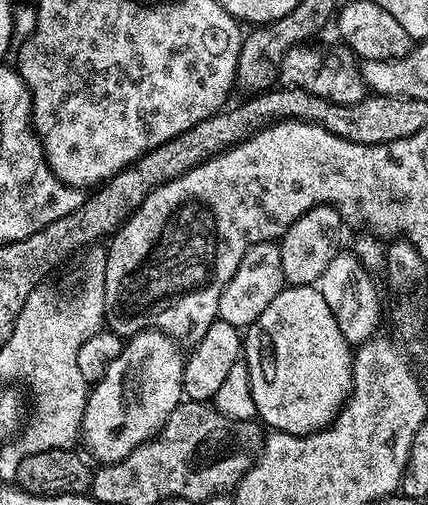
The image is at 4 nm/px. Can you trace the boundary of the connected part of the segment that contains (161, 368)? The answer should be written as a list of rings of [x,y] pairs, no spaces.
[[[147,329],[146,332],[138,333],[135,337],[124,341],[124,350],[120,352],[118,359],[114,359],[114,363],[106,367],[106,375],[101,381],[91,386],[82,415],[80,423],[82,445],[92,452],[93,462],[109,465],[126,459],[126,455],[130,455],[134,447],[151,441],[163,429],[166,419],[170,419],[170,415],[180,406],[184,397],[182,371],[186,357],[183,352],[180,354],[179,349],[181,348],[177,342],[156,329]]]

